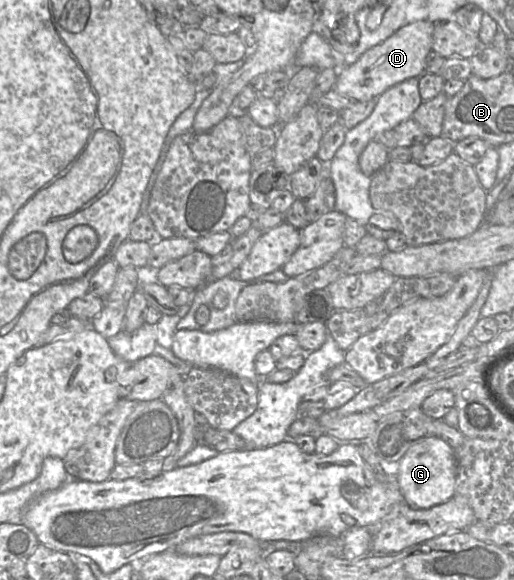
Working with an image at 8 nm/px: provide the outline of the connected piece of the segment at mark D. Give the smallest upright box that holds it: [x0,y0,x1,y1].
[334,20,436,101]

